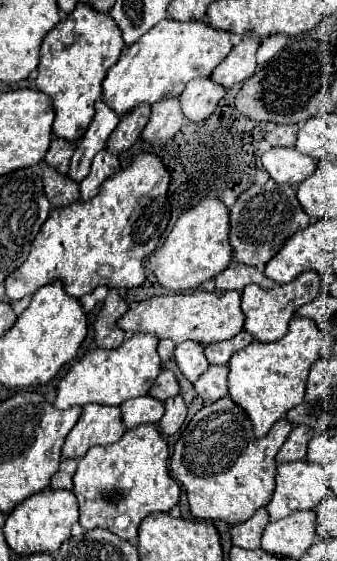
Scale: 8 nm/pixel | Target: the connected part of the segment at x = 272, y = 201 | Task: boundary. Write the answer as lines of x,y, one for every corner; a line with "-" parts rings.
267,181
265,185
253,185
237,197
237,203
229,209
229,243
233,247
233,259
251,267
263,267
283,245
285,241
309,225
309,215
301,209
295,187
277,185

